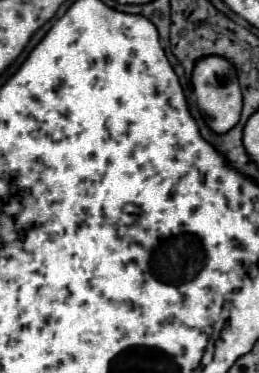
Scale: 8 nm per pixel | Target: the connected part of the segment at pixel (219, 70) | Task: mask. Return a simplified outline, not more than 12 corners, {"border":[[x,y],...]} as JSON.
{"border":[[226,57],[192,71],[196,103],[212,131],[238,123],[242,91]]}

